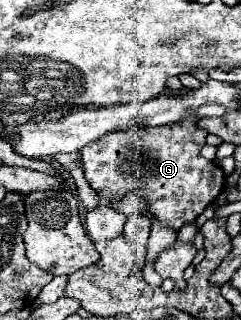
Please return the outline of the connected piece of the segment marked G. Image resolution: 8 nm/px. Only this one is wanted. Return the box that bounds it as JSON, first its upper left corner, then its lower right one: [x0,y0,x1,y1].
[81,121,225,229]

